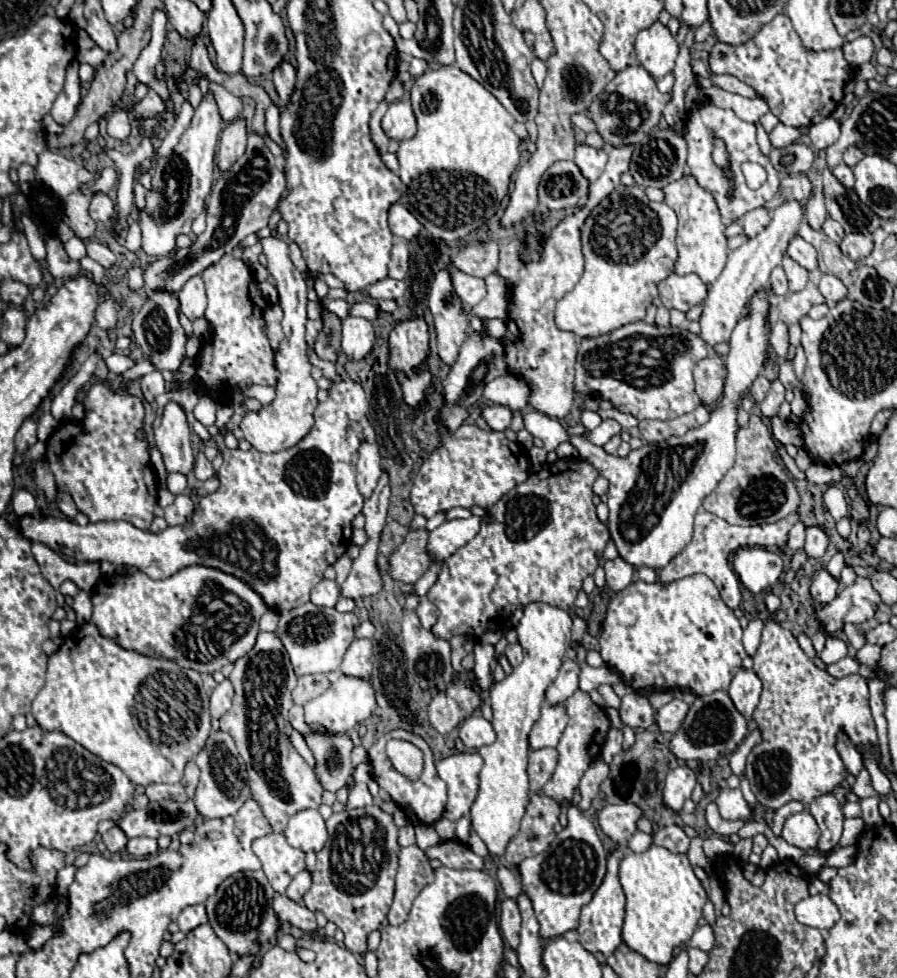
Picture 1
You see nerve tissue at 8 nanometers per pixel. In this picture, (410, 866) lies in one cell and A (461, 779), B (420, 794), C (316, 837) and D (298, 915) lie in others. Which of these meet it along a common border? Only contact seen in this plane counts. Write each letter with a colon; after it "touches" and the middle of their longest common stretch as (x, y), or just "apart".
A: apart
B: apart
C: apart
D: apart

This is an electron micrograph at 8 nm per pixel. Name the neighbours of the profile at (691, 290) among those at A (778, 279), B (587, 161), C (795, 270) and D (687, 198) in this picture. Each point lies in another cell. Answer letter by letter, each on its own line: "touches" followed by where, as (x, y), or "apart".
A: apart
B: apart
C: apart
D: touches (692, 273)

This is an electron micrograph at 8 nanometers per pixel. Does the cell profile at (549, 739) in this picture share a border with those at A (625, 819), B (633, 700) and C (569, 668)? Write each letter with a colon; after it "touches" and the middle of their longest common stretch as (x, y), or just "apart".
A: apart
B: apart
C: touches (553, 704)

